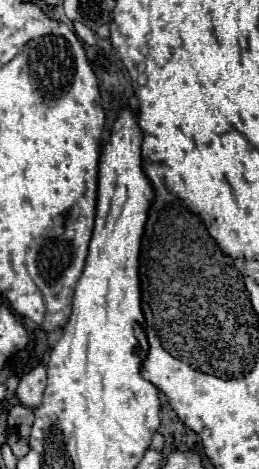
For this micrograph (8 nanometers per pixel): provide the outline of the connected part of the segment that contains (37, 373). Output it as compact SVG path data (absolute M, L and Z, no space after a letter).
M39 364L31 372L21 376L19 386L17 386L17 398L21 400L21 404L35 408L41 404L45 384L47 384L47 368L45 364Z

